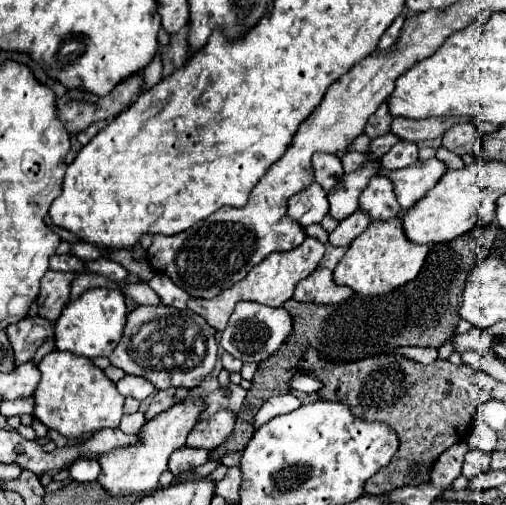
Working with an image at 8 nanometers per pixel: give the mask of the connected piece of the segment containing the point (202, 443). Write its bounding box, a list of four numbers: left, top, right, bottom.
[186,409,236,449]

